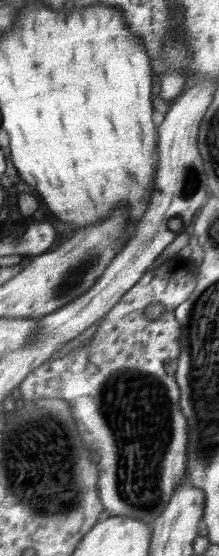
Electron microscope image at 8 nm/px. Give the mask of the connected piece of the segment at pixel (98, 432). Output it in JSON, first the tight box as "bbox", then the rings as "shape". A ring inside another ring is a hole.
{"bbox":[19,255,198,524],"shape":[[[176,255],[174,258],[163,262],[160,266],[145,272],[143,276],[141,276],[141,279],[137,280],[137,282],[121,296],[119,302],[103,315],[100,319],[101,323],[99,323],[99,328],[89,343],[75,348],[75,350],[70,351],[64,357],[43,362],[42,366],[33,371],[33,373],[31,373],[19,386],[20,404],[26,405],[27,403],[35,402],[35,400],[39,398],[59,398],[69,402],[69,406],[73,408],[75,419],[79,419],[81,425],[87,429],[87,431],[83,431],[83,443],[87,443],[87,447],[91,447],[91,451],[97,451],[99,457],[101,457],[101,459],[99,459],[99,471],[103,471],[103,479],[99,479],[99,491],[103,491],[100,496],[107,508],[108,516],[125,516],[139,519],[150,524],[155,523],[155,519],[163,513],[167,504],[169,504],[169,498],[171,498],[171,494],[173,494],[177,482],[181,482],[179,478],[186,473],[189,430],[187,430],[187,418],[185,418],[185,414],[181,412],[180,387],[177,385],[175,379],[178,367],[177,360],[179,360],[179,352],[181,352],[181,347],[179,347],[179,336],[181,336],[179,326],[181,325],[179,325],[179,321],[175,317],[175,308],[189,299],[191,292],[195,289],[195,284],[197,283],[197,269],[198,265],[195,264],[191,258],[185,259]],[[159,303],[163,305],[163,309],[165,310],[160,317],[150,321],[149,318],[145,316],[145,309],[147,309],[149,305],[159,305]]]}

